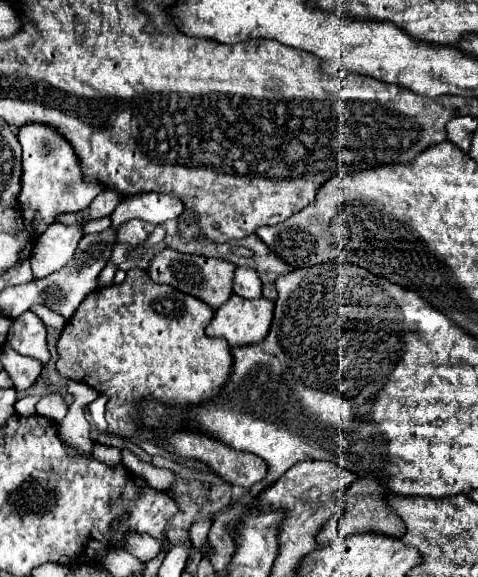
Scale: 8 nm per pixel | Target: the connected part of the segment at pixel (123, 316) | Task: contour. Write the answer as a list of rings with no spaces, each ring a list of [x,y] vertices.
[[[133,268],[127,272],[123,284],[109,284],[89,294],[75,316],[65,326],[57,342],[57,372],[65,378],[83,382],[95,388],[99,394],[109,396],[107,402],[107,424],[109,432],[117,436],[127,436],[139,428],[139,410],[137,400],[155,398],[163,404],[181,404],[191,406],[201,400],[211,400],[217,396],[217,390],[229,380],[231,372],[231,346],[221,338],[211,338],[205,334],[205,324],[213,318],[213,308],[209,304],[183,294],[171,286],[155,284],[149,280],[147,272]]]

